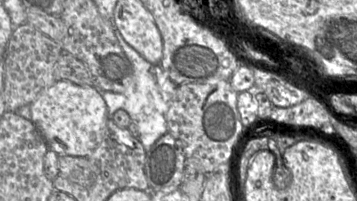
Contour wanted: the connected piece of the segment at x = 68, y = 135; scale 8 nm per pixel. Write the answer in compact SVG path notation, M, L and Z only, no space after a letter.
M55 80L30 104L31 119L58 156L88 157L100 144L108 120L107 105L96 86L82 86Z

